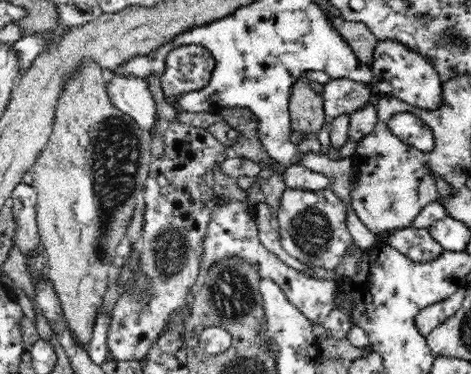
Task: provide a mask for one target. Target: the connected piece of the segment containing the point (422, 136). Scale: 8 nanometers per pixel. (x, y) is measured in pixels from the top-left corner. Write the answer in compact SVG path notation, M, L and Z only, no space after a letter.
M402 111L401 114L394 115L387 126L403 143L410 144L411 147L424 152L434 148L434 135L419 116Z

